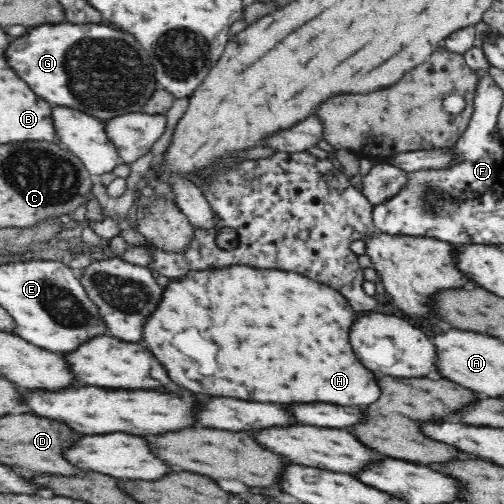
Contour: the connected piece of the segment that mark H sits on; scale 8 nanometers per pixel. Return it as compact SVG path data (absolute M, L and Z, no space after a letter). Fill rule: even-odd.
M238 265L234 268L226 268L224 272L214 272L212 276L208 276L208 272L200 272L200 276L188 276L188 280L172 282L168 286L168 292L164 294L164 304L160 304L160 312L152 316L152 328L148 328L146 342L156 352L156 356L164 360L164 366L168 368L172 382L176 382L182 388L188 388L190 392L220 396L220 398L236 398L246 402L278 402L278 404L324 402L324 404L340 404L340 406L368 406L380 398L380 384L374 372L368 370L352 350L350 330L356 318L358 314L354 312L346 296L318 280L292 271L263 270Z

